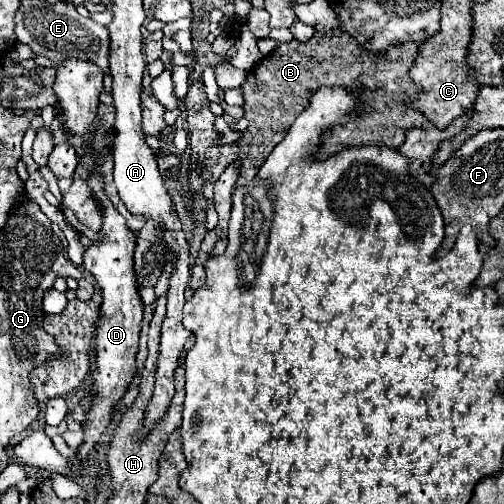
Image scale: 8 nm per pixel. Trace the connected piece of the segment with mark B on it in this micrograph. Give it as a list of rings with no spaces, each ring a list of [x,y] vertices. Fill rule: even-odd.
[[[314,33],[314,37],[306,45],[298,45],[296,41],[280,43],[270,55],[258,61],[248,73],[246,81],[240,85],[244,97],[244,117],[248,119],[248,129],[242,137],[228,145],[218,145],[218,133],[214,131],[214,115],[210,111],[210,101],[204,93],[202,81],[190,81],[188,95],[184,99],[186,109],[186,127],[190,139],[190,165],[188,165],[188,183],[184,189],[188,191],[186,207],[192,211],[194,225],[202,225],[206,221],[206,197],[202,193],[202,185],[206,181],[216,181],[218,175],[234,161],[240,159],[238,183],[236,187],[250,181],[256,171],[264,165],[272,147],[282,141],[288,133],[294,119],[308,107],[310,97],[320,87],[344,87],[346,91],[360,93],[360,109],[358,115],[342,125],[334,125],[322,137],[320,149],[314,159],[324,159],[346,149],[346,147],[362,147],[362,145],[384,145],[390,149],[398,149],[404,141],[404,135],[410,127],[420,127],[426,117],[414,109],[406,109],[402,103],[418,93],[416,85],[410,85],[408,71],[414,63],[414,55],[418,55],[420,43],[402,43],[392,47],[386,57],[376,57],[366,53],[348,33],[342,35],[322,35]],[[362,85],[366,91],[362,91]],[[272,139],[272,141],[266,141]]]

